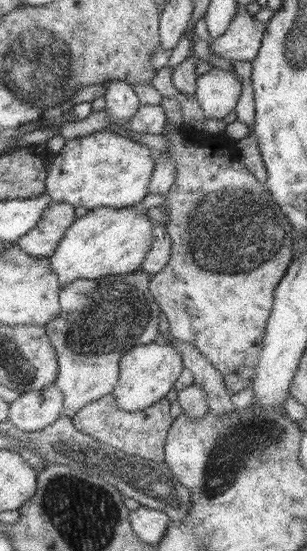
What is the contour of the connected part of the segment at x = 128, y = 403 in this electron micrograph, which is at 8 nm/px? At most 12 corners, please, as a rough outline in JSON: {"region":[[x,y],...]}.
{"region":[[157,341],[120,359],[113,395],[139,411],[166,397],[182,353]]}

